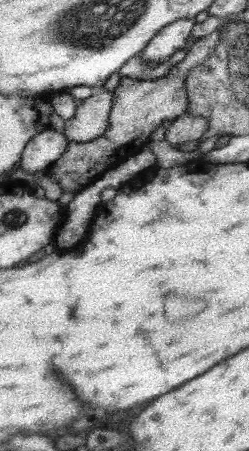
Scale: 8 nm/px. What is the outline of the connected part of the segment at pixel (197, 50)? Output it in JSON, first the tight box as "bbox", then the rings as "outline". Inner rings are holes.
{"bbox":[44,25,232,192],"outline":[[[226,25],[206,37],[199,38],[185,53],[182,61],[172,66],[169,74],[164,77],[150,81],[121,77],[111,92],[113,102],[106,131],[100,137],[86,143],[69,142],[63,155],[44,171],[46,177],[54,179],[62,192],[78,192],[103,171],[145,147],[150,132],[156,126],[160,126],[162,121],[172,122],[187,111],[187,94],[183,84],[185,73],[210,55],[216,42],[219,42],[220,32],[231,29],[232,25]]]}

